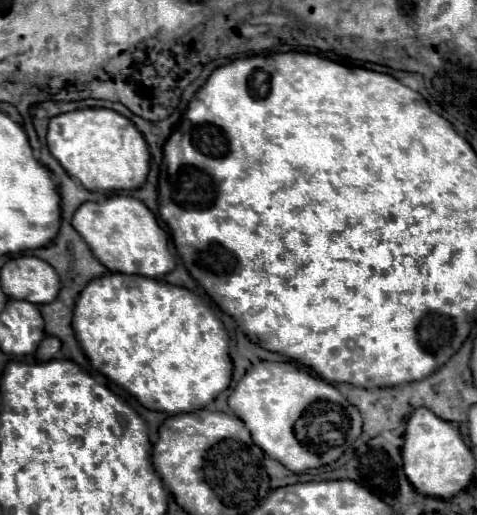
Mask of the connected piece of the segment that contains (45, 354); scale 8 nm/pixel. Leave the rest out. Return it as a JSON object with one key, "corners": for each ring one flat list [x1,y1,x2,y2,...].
{"corners":[[45,337,37,349,37,359,39,361,51,361,55,357,59,357,61,351,61,343,57,337]]}

